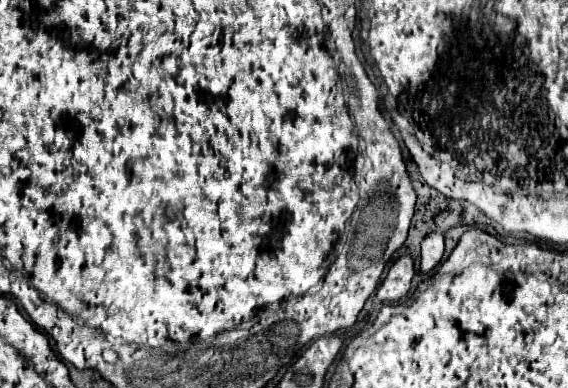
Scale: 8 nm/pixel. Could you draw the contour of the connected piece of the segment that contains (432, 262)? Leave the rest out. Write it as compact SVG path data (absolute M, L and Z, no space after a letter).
M428 233L422 241L422 257L420 257L420 269L424 273L430 273L436 269L444 255L444 235L442 233Z

